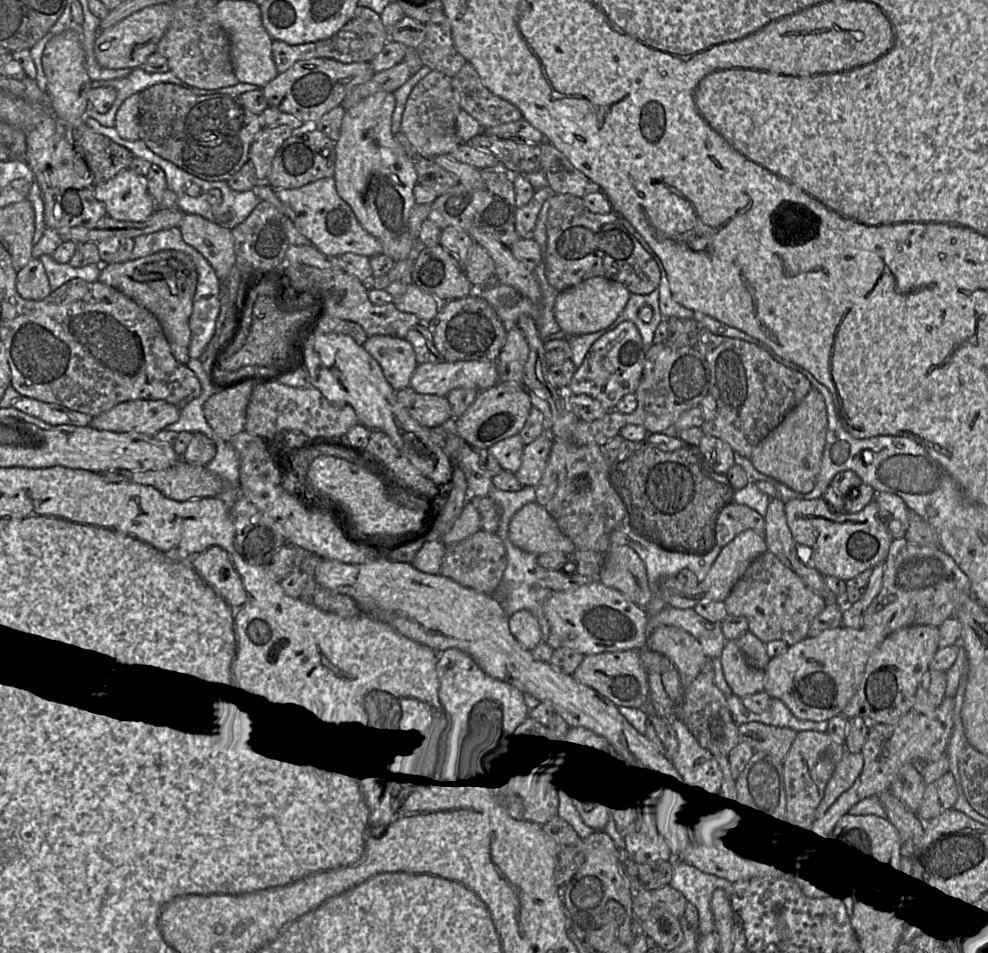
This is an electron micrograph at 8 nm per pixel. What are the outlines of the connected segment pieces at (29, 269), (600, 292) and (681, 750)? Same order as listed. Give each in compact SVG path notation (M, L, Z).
M38 258L31 259L17 272L16 289L22 298L33 301L42 300L52 292L44 265Z
M593 277L559 292L554 305L555 318L566 336L594 333L613 324L630 296L630 292L621 283Z
M679 718L668 721L676 731L678 747L670 758L674 768L696 791L714 793L722 788L722 772L717 758L703 748Z

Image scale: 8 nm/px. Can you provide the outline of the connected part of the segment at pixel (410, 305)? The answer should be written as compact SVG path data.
M408 283L406 292L394 297L393 304L402 312L416 315L422 322L428 323L438 313L441 302L412 283Z

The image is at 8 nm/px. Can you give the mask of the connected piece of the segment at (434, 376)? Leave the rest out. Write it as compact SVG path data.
M436 361L418 364L409 387L420 394L446 397L457 388L484 390L497 383L496 361Z

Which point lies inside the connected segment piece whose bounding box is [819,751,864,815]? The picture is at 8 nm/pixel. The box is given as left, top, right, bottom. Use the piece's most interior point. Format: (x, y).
(850, 767)

